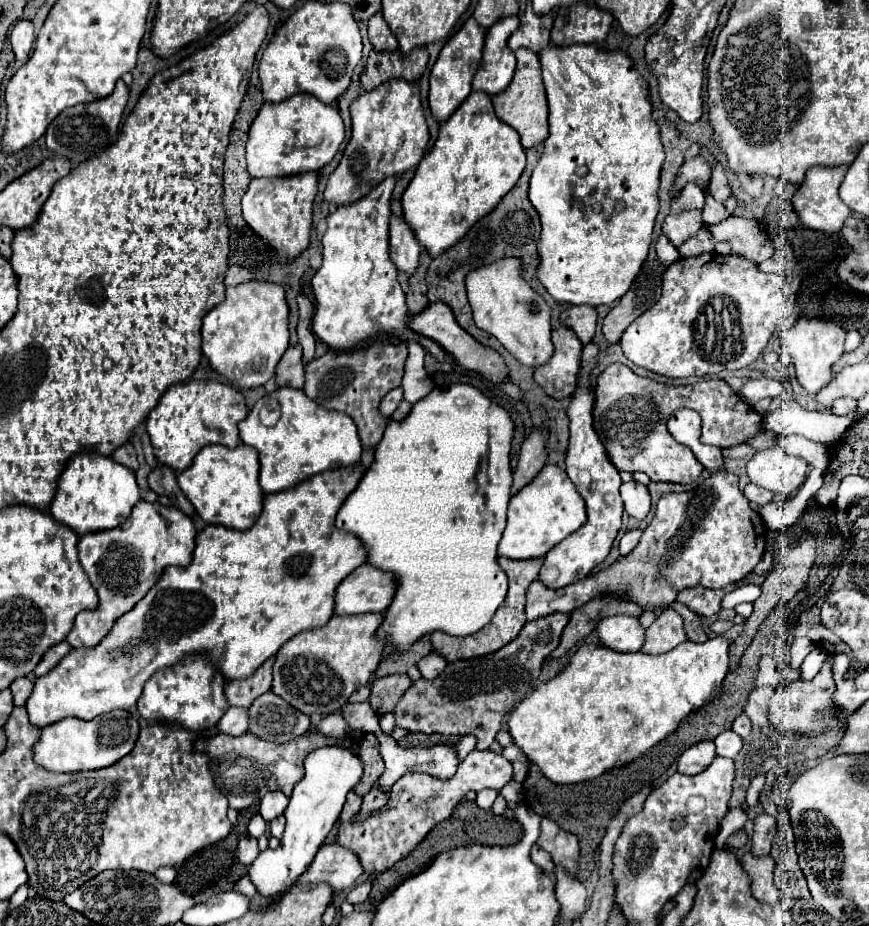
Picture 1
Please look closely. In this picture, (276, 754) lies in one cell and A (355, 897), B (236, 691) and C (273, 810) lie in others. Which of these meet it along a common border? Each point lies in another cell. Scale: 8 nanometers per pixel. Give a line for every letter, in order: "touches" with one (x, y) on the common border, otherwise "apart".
A: apart
B: apart
C: touches (273, 791)

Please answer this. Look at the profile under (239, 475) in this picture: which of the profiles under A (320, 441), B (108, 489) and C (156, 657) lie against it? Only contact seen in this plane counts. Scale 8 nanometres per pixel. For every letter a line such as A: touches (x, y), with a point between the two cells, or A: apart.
A: touches (259, 464)
B: apart
C: touches (243, 529)

